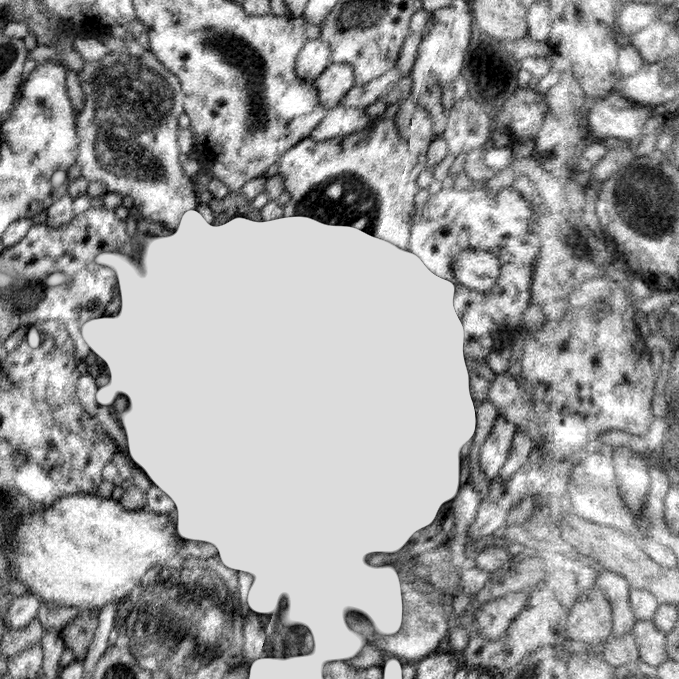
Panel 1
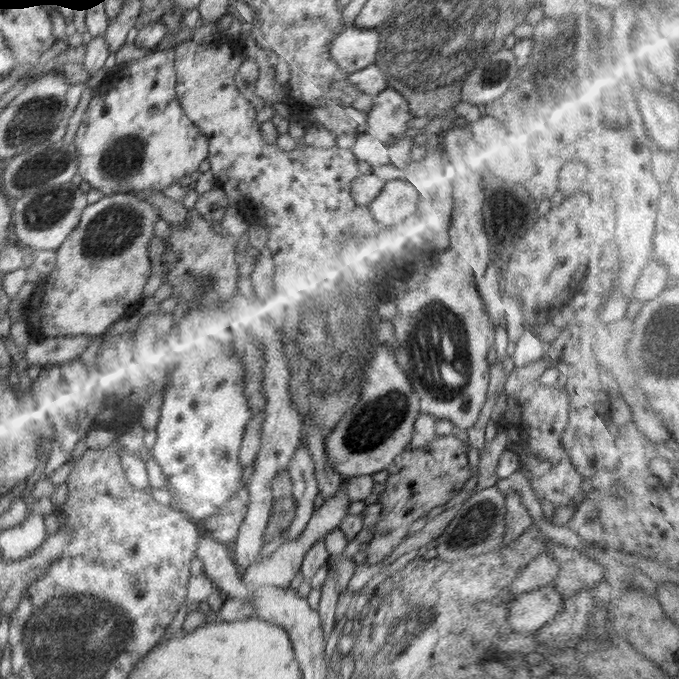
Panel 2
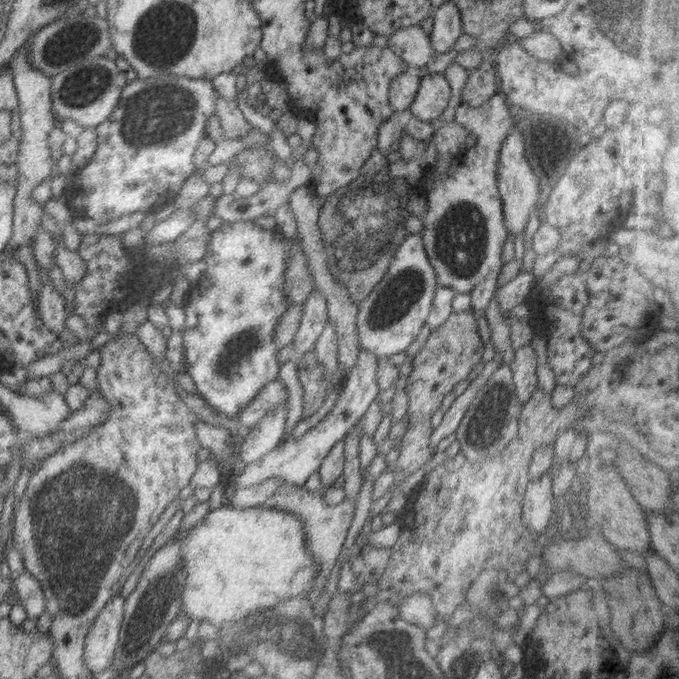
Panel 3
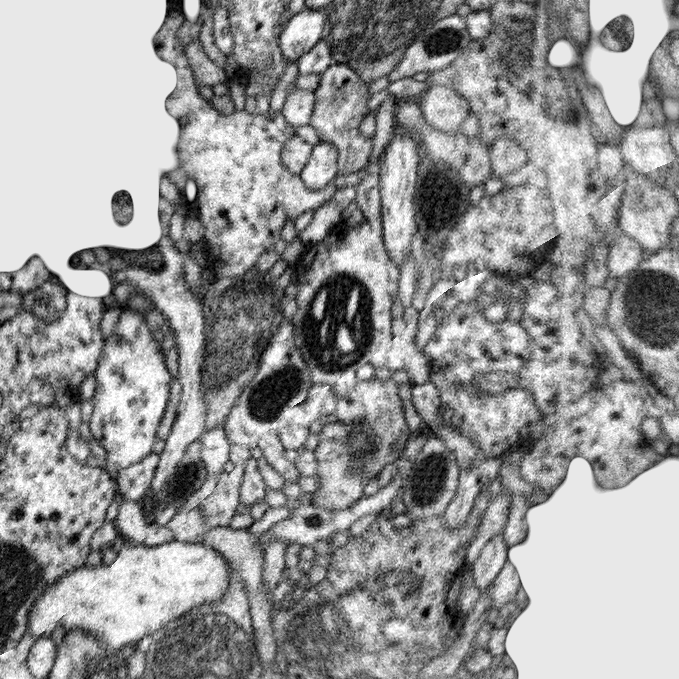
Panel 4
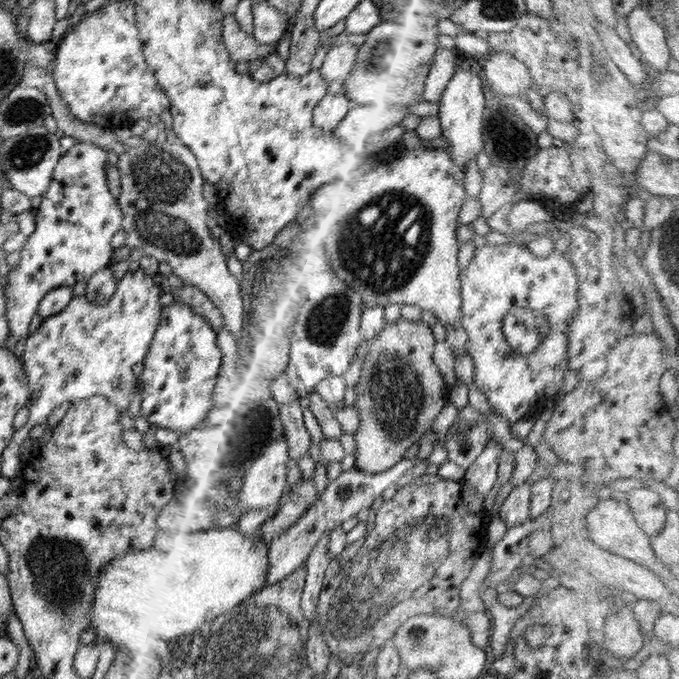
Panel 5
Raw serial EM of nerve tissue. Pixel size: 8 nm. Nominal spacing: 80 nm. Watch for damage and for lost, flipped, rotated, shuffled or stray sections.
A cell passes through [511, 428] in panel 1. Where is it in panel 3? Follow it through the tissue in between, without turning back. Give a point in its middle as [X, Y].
[538, 503]

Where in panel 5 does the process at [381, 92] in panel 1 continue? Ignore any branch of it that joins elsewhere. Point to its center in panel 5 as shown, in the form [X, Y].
[252, 141]

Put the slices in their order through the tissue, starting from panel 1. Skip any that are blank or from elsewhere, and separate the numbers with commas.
1, 5, 4, 2, 3

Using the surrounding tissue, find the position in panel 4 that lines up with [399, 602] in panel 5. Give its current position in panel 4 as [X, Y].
[362, 656]

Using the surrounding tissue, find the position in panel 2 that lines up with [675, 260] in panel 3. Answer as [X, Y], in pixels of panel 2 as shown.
[622, 342]

